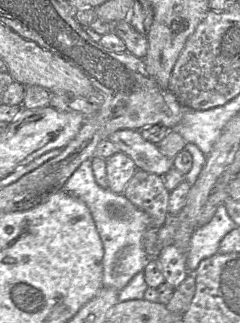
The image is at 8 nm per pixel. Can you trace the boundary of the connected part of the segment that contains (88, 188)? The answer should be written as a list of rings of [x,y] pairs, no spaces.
[[[92,158],[83,161],[65,182],[63,190],[80,200],[90,209],[100,239],[103,244],[103,287],[119,291],[118,301],[143,299],[149,287],[145,282],[144,268],[149,262],[142,238],[144,232],[153,226],[150,216],[135,206],[123,193],[117,194],[108,188],[100,187],[94,178]]]

